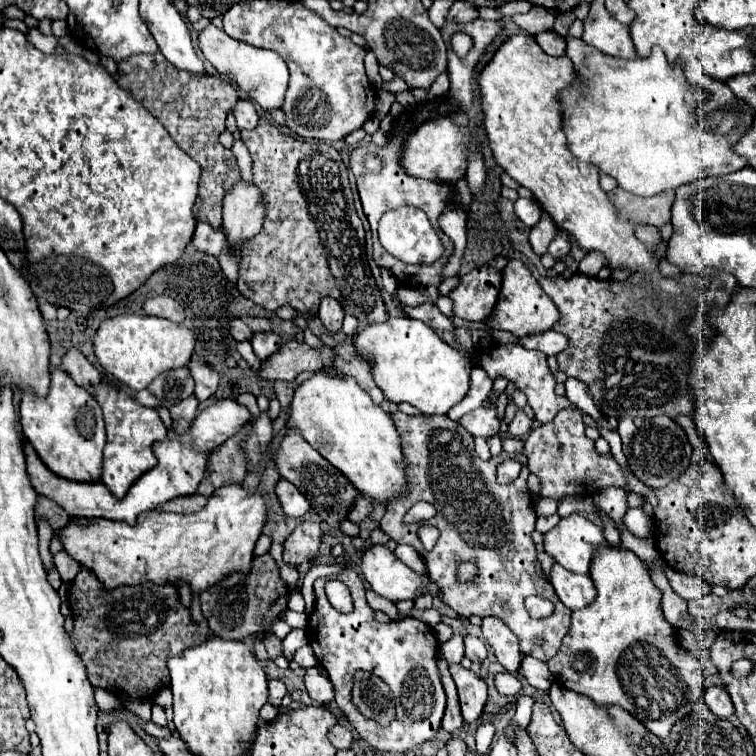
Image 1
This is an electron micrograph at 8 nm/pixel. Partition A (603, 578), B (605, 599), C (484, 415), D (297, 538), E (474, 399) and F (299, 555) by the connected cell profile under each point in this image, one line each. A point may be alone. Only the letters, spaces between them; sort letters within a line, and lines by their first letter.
A B
C
D F
E

